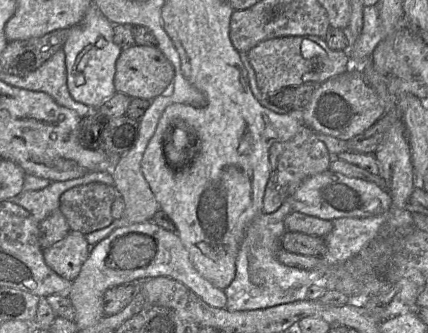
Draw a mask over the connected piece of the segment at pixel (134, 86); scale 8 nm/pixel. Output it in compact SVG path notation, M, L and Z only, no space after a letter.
M155 45L123 49L116 62L116 92L131 98L153 100L174 78L174 67Z

